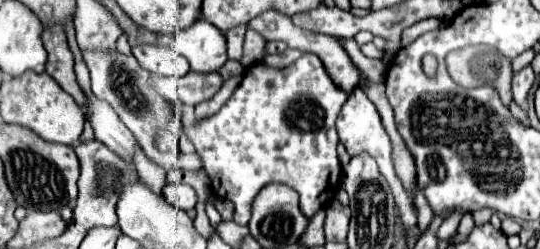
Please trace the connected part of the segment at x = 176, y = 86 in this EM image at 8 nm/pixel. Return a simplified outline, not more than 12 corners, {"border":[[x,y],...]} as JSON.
{"border":[[219,73],[164,75],[161,93],[181,102],[181,130],[194,119],[197,103],[209,101],[223,85]]}

